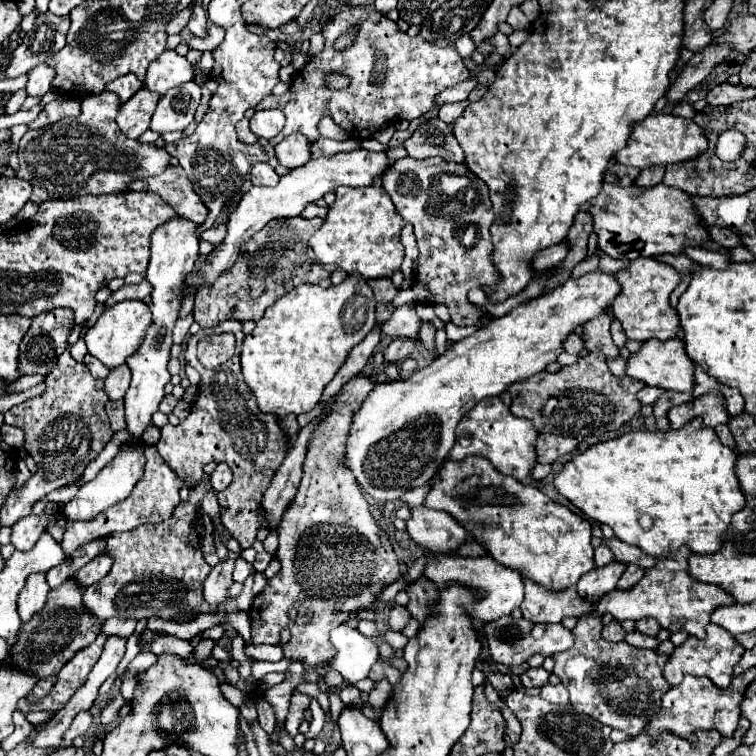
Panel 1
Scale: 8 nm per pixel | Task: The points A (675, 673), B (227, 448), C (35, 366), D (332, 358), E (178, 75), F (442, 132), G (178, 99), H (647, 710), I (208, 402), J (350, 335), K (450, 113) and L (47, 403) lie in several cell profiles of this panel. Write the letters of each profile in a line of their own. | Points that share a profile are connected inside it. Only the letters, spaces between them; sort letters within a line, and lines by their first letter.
A
B I
C
D J
E
F
G
H
K
L

